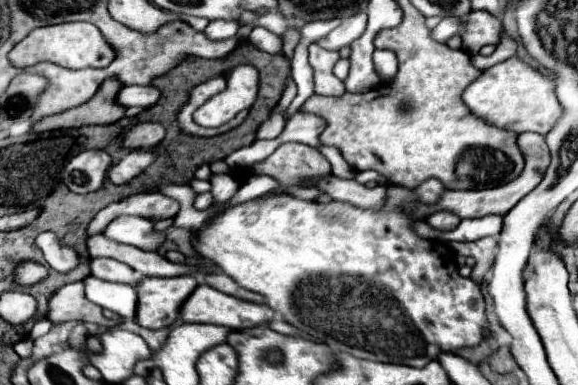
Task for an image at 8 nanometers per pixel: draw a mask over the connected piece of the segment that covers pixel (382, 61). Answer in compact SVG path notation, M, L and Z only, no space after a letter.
M376 49L373 53L373 62L382 81L396 75L398 60L392 51Z

